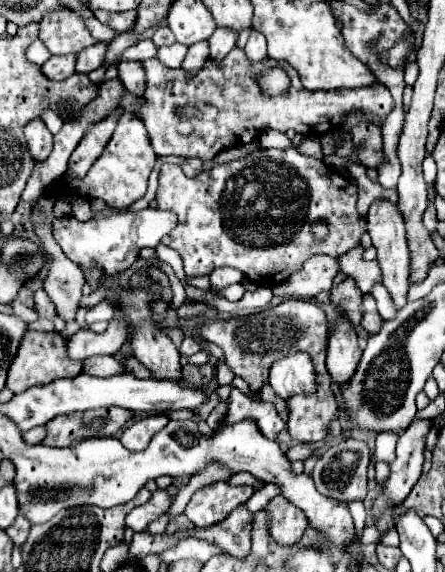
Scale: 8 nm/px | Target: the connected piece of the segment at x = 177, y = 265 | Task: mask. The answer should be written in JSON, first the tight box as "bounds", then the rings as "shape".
{"bounds":[155,244,185,282],"shape":[[[159,244],[159,246],[155,248],[155,252],[157,252],[157,258],[163,260],[163,262],[167,262],[167,264],[173,268],[175,276],[177,276],[181,282],[185,282],[185,274],[183,274],[183,266],[181,266],[181,258],[179,258],[179,254],[177,254],[175,250],[167,248],[165,244]]]}

